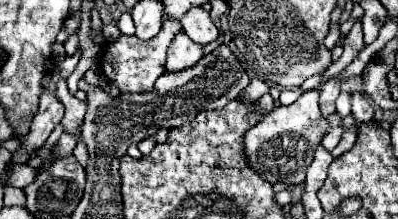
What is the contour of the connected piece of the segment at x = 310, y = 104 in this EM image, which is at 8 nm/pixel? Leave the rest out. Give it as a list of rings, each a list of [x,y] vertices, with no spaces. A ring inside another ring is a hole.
[[[306,91],[292,105],[278,105],[266,113],[254,127],[250,127],[242,139],[242,153],[246,155],[248,167],[256,171],[264,181],[302,183],[306,179],[306,167],[312,163],[316,145],[328,131],[328,121],[322,117],[318,107],[320,91]]]

